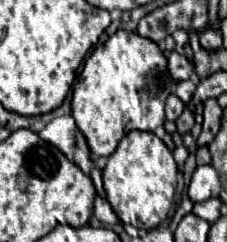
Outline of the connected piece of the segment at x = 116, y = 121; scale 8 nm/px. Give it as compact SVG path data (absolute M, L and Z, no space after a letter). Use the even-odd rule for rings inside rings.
M116 31L106 43L96 45L92 55L86 59L84 69L74 85L72 117L86 137L90 153L94 157L110 157L126 133L154 131L164 123L164 101L172 91L174 81L166 71L166 57L158 49L158 45L132 31Z

